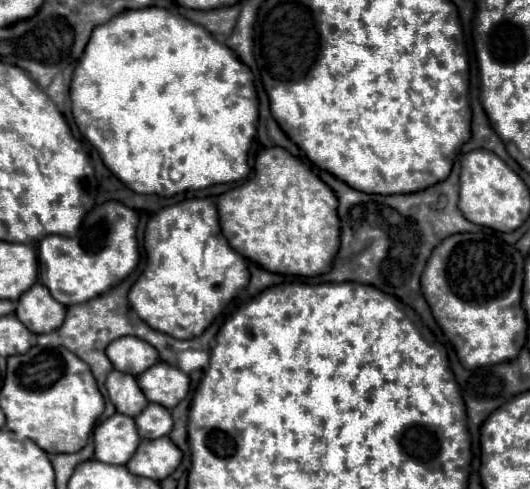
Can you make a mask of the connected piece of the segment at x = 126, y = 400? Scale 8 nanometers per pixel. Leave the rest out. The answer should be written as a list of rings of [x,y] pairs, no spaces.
[[[113,370],[109,372],[105,386],[109,392],[109,400],[113,402],[117,412],[123,412],[125,416],[135,418],[147,406],[147,398],[139,390],[137,380],[131,374]]]

